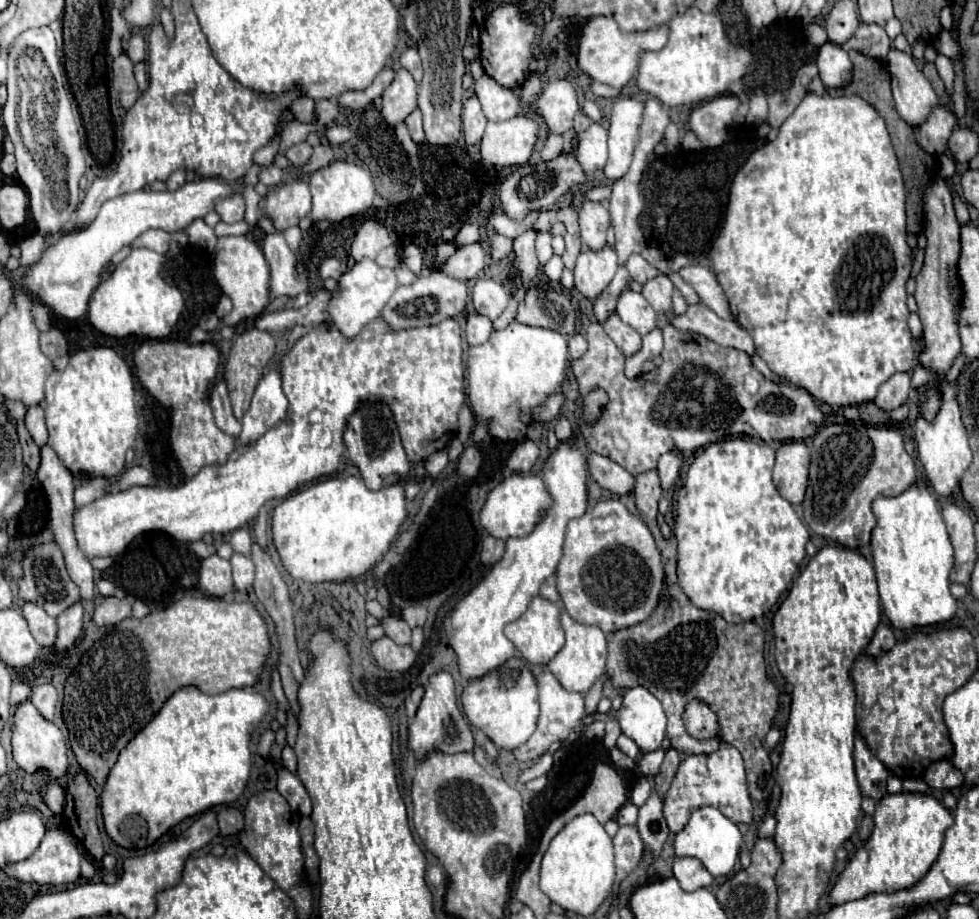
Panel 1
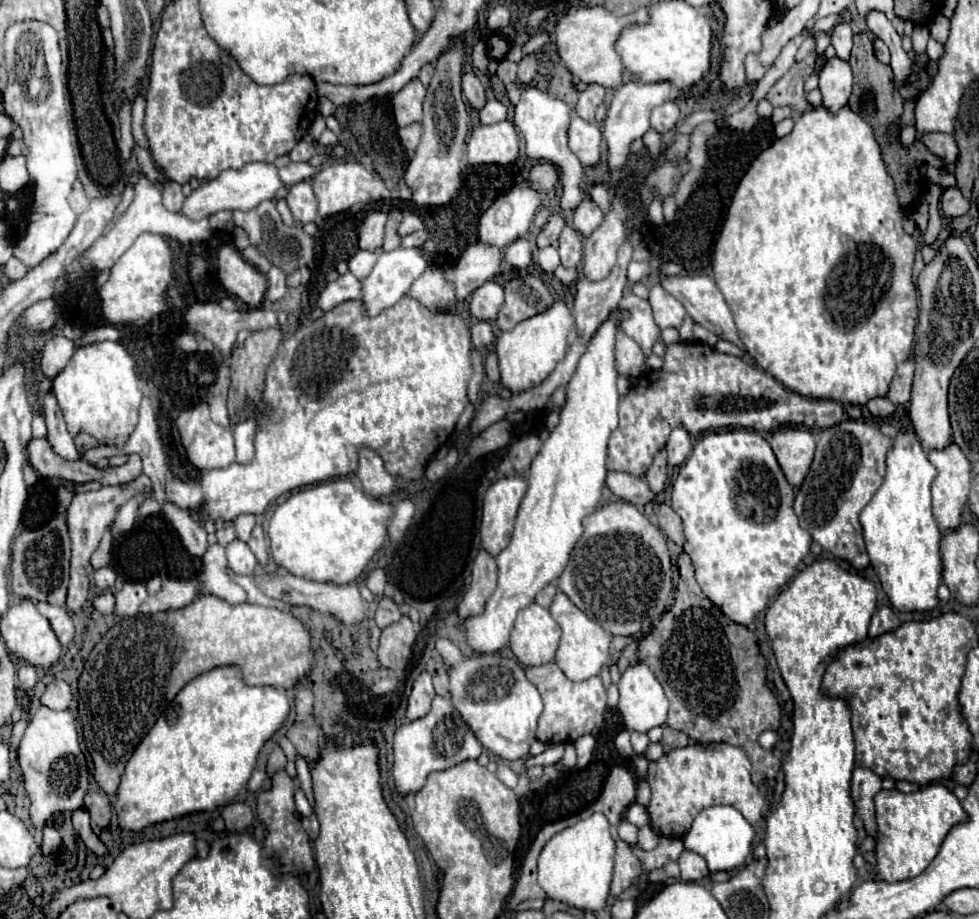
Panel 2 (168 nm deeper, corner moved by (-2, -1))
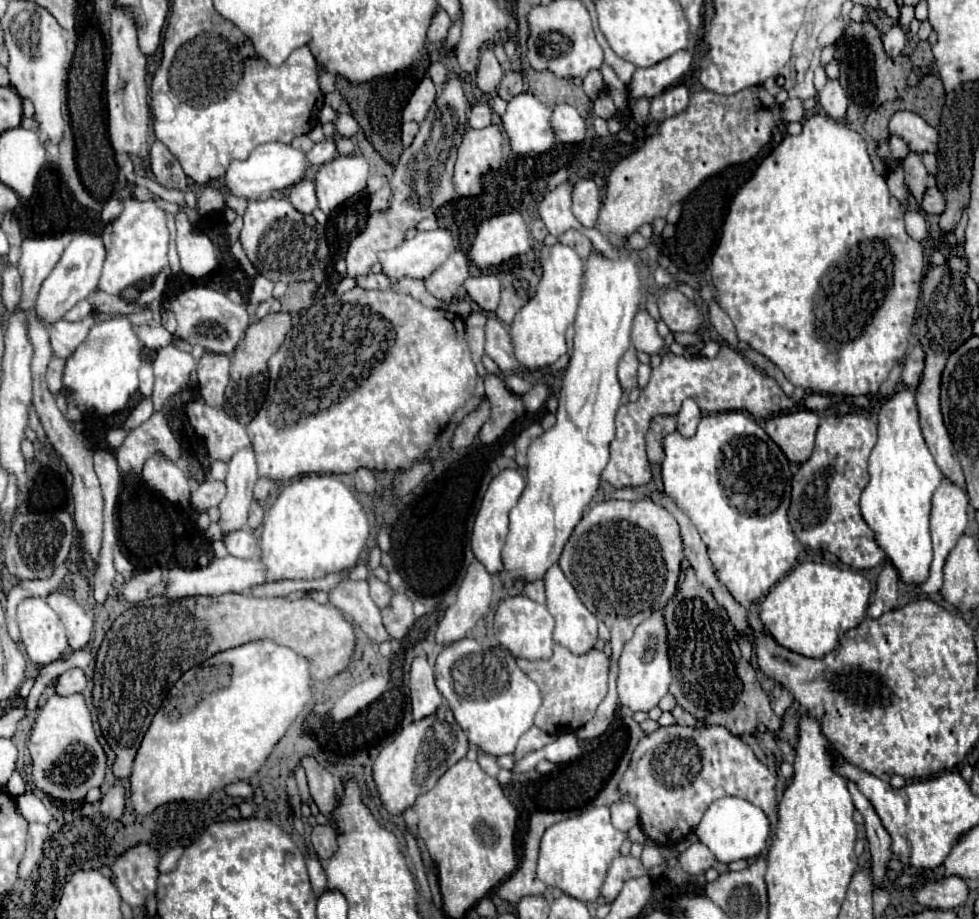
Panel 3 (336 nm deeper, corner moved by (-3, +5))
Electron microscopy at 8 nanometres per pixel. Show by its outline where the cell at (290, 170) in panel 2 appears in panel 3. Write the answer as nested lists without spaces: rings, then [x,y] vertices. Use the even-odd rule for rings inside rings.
[[[324,140],[320,144],[314,144],[314,148],[306,154],[306,162],[312,166],[322,166],[330,162],[336,156],[336,146],[332,140]]]

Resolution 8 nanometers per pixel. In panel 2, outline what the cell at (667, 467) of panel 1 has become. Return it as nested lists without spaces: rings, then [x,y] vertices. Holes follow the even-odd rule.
[[[677,426],[669,440],[667,440],[667,456],[669,456],[669,466],[681,466],[685,462],[685,458],[689,456],[689,452],[693,450],[693,438],[691,434]]]

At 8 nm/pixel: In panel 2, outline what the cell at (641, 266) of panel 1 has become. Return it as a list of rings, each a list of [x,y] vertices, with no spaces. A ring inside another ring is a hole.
[[[665,276],[665,278],[661,278],[661,286],[669,294],[673,294],[679,302],[683,302],[687,314],[695,322],[699,322],[701,326],[705,326],[707,330],[717,334],[721,340],[727,340],[727,342],[733,342],[733,344],[741,346],[735,322],[731,322],[731,310],[729,310],[725,298],[721,296],[717,284],[709,276]]]

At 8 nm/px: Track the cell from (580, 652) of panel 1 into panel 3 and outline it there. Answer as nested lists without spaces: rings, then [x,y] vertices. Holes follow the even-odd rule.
[[[554,564],[546,576],[544,576],[544,584],[546,584],[546,604],[548,604],[548,610],[550,614],[554,616],[556,620],[556,630],[554,630],[554,640],[568,648],[572,654],[576,656],[584,656],[588,654],[590,650],[596,648],[596,642],[598,642],[598,620],[596,616],[580,602],[576,590],[572,588],[572,584],[564,578],[562,570],[558,564]]]

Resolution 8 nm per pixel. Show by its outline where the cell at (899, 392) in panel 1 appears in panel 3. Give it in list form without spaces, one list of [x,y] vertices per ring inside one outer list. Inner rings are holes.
[[[916,346],[906,358],[904,358],[904,370],[902,370],[902,384],[906,388],[916,388],[922,376],[922,366],[924,366],[924,350]]]

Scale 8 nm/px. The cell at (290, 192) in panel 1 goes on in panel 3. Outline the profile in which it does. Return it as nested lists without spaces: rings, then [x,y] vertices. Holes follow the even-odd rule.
[[[304,178],[302,182],[294,184],[290,188],[288,200],[292,202],[292,206],[302,212],[302,214],[310,214],[316,206],[318,206],[318,198],[316,198],[316,190],[314,190],[314,182],[310,178]]]

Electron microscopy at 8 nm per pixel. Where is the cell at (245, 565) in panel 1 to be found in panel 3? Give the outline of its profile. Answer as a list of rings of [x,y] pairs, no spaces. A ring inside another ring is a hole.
[[[236,530],[236,532],[230,532],[224,540],[226,548],[228,548],[228,554],[236,556],[236,558],[242,558],[242,560],[248,560],[248,558],[256,558],[258,556],[258,542],[256,542],[256,536],[248,530]]]

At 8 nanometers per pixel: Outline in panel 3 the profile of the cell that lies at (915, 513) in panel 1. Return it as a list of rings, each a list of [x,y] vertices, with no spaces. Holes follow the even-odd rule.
[[[902,388],[878,414],[878,442],[868,460],[870,482],[862,492],[860,510],[864,522],[874,532],[878,548],[886,554],[904,584],[926,582],[932,562],[930,542],[930,500],[942,472],[934,462],[920,432],[914,392]]]

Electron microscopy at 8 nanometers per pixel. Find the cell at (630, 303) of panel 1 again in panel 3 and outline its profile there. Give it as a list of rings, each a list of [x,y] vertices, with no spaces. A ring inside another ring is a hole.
[[[644,308],[634,316],[632,344],[636,346],[636,350],[642,350],[646,354],[656,354],[664,348],[664,340],[656,332],[656,320]]]

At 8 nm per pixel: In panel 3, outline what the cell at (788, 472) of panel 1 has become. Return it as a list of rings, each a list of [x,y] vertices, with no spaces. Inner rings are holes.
[[[798,410],[782,416],[774,416],[766,422],[764,430],[780,446],[786,458],[800,466],[804,464],[814,450],[814,436],[818,430],[820,418],[810,410]]]

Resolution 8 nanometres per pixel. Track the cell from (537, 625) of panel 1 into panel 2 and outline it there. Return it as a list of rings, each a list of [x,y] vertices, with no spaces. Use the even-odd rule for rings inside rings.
[[[529,604],[517,614],[509,648],[523,666],[549,664],[555,658],[561,628],[551,612],[539,604]]]

